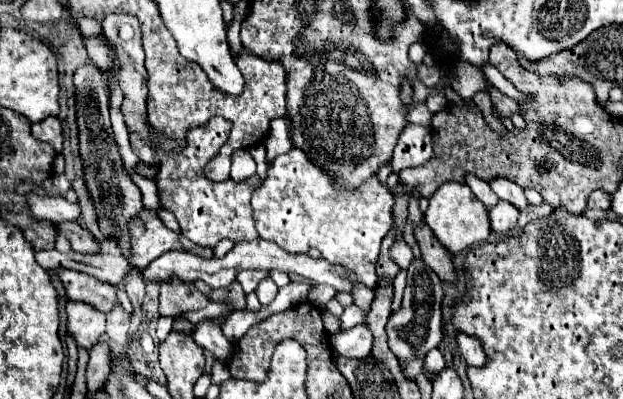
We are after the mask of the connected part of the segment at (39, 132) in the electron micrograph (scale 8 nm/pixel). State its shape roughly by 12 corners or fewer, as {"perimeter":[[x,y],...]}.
{"perimeter":[[57,116],[33,124],[37,140],[61,152],[63,136]]}

